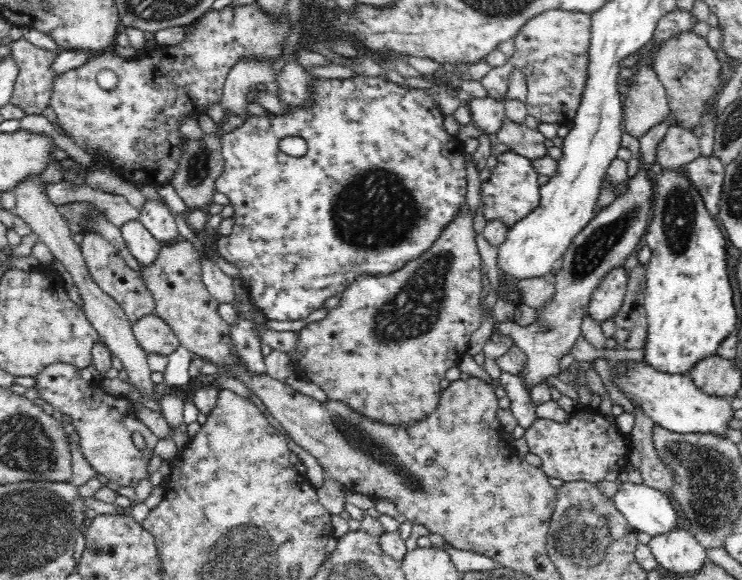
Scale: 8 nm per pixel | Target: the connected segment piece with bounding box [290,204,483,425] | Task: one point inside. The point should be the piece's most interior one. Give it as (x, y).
(383, 350)

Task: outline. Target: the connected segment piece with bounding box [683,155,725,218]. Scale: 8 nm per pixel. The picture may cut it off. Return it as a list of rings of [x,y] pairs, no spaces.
[[[700,155],[694,162],[684,165],[683,171],[702,196],[705,207],[713,217],[717,218],[725,178],[725,165],[713,155],[711,157]]]

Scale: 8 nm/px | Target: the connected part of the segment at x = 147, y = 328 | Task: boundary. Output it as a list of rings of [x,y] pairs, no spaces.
[[[156,314],[144,316],[131,325],[138,344],[147,354],[168,356],[180,346],[174,331]]]

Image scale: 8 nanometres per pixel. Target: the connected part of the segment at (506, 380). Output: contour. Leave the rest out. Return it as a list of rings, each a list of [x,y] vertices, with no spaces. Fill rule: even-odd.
[[[501,371],[500,382],[510,399],[511,411],[516,417],[517,424],[525,429],[532,426],[537,419],[537,414],[530,393],[525,389],[523,379],[519,375]]]

